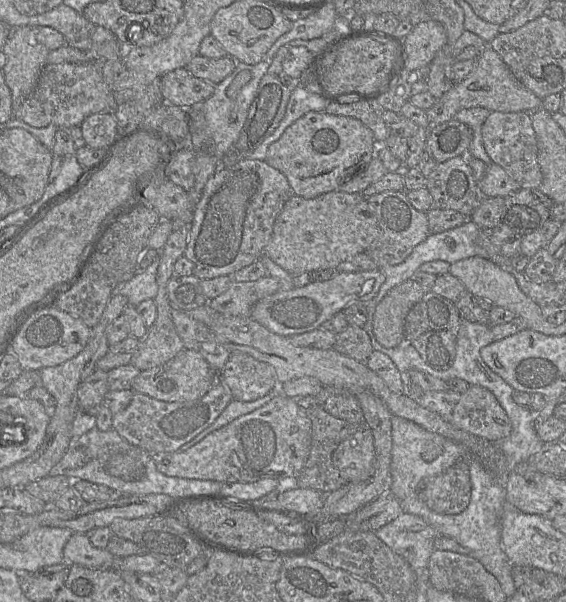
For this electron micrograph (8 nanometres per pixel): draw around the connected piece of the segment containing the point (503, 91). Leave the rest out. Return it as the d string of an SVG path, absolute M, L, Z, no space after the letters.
M489 47L479 53L476 67L472 73L460 82L455 82L452 88L426 111L431 126L446 123L455 119L456 114L464 109L475 107L486 108L498 112L524 112L537 107L542 99L526 88L510 71L501 57Z

